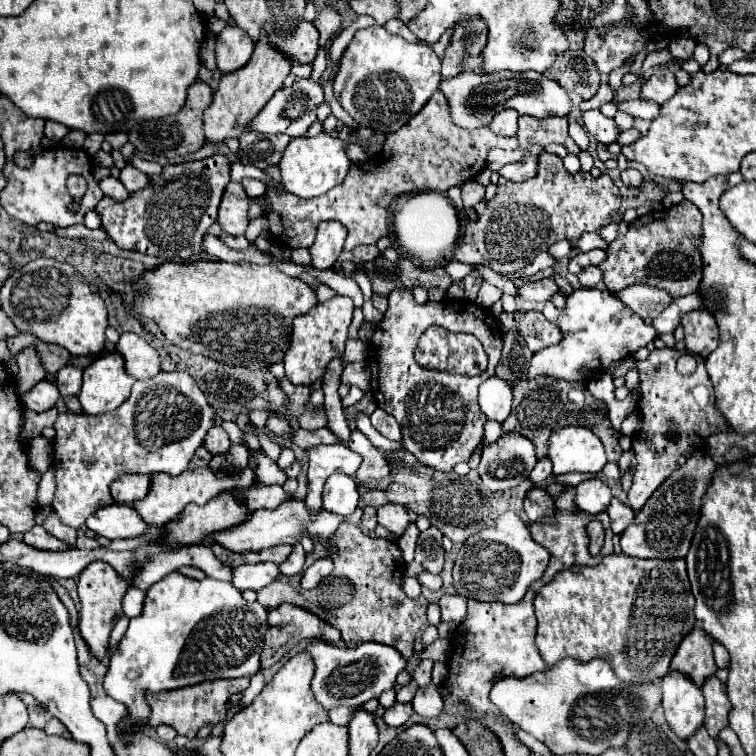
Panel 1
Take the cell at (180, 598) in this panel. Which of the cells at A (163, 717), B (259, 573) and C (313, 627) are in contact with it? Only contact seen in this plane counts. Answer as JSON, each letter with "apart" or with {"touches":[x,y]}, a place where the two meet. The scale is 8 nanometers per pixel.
{"A":{"touches":[181,687]},"B":{"touches":[236,587]},"C":{"touches":[266,632]}}

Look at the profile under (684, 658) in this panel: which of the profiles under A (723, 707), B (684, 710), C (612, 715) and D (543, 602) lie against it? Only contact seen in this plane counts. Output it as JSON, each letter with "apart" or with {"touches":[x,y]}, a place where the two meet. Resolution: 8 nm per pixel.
{"A":{"touches":[706,678]},"B":{"touches":[686,674]},"C":"apart","D":{"touches":[679,644]}}

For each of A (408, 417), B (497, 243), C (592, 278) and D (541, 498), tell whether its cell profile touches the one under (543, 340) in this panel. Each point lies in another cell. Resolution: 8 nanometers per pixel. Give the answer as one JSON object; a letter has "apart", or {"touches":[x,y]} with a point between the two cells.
{"A":{"touches":[499,325]},"B":"apart","C":"apart","D":"apart"}

